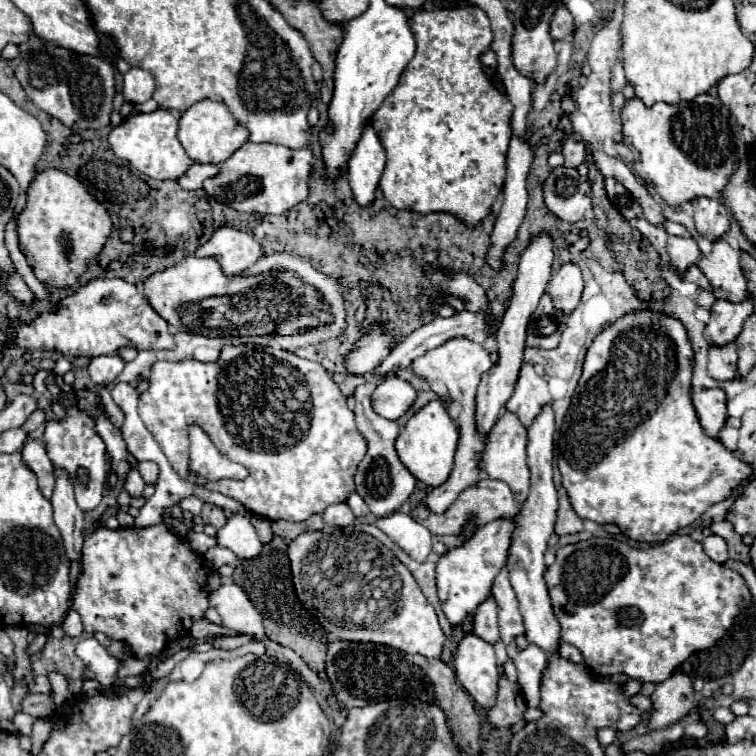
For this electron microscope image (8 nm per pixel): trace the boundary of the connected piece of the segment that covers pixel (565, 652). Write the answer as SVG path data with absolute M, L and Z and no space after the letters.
M560 643L560 657L566 659L566 661L572 661L572 663L580 663L584 665L584 659L580 655L580 651L568 643Z

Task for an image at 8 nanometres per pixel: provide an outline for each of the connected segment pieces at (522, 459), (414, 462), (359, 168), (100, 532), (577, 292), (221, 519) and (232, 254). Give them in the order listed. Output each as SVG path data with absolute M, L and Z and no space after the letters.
M506 411L498 419L494 431L490 433L490 441L486 443L486 451L484 451L484 457L482 457L484 471L488 473L488 477L506 481L510 485L510 489L514 491L514 499L518 503L526 501L526 495L528 495L528 489L530 489L530 471L528 471L528 465L526 465L526 443L528 443L526 427L520 423L516 413Z
M438 399L438 401L430 401L422 411L418 411L406 423L406 427L398 435L396 451L398 451L398 457L402 459L402 463L406 463L406 467L410 467L410 473L416 479L426 483L428 487L440 487L452 471L458 439L460 439L460 431L458 431L456 421L450 417L446 405Z
M368 125L358 141L358 147L354 149L348 161L348 183L352 187L352 193L358 205L362 207L372 205L384 165L386 165L384 149L372 125Z
M164 523L144 529L118 527L114 531L102 525L86 537L82 553L82 575L76 583L72 609L80 613L88 635L102 631L110 639L124 641L138 659L144 659L146 655L160 655L166 647L166 639L170 643L186 635L192 623L204 617L208 609L208 567L202 557L190 549L188 541L172 533Z
M566 263L552 275L546 293L552 297L556 309L570 315L580 303L582 289L584 289L584 281L580 267L574 263Z
M208 503L202 505L200 517L204 519L204 523L214 525L216 529L220 529L220 527L226 523L226 515L224 515L224 511L222 511L220 507L216 507L216 505L208 505Z
M220 227L208 243L198 247L196 257L214 257L224 275L234 277L262 257L262 247L250 233L236 231L232 227Z

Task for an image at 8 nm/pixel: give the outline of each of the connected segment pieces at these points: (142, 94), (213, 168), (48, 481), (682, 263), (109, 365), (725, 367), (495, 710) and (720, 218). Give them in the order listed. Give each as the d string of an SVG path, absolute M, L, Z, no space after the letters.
M132 67L130 71L124 73L122 95L126 103L132 103L132 105L144 103L152 97L152 93L154 93L154 77L148 71L140 67Z
M194 163L192 167L188 167L188 171L184 175L180 175L176 179L176 183L182 187L182 189L188 189L188 191L196 191L202 187L204 179L208 179L210 175L216 175L218 173L218 165L202 165L202 163Z
M26 441L24 447L22 447L22 461L26 463L26 467L38 477L38 487L42 491L42 495L46 499L52 497L52 491L54 491L54 465L50 463L48 455L46 455L46 449L40 441Z
M670 235L668 241L666 241L666 251L668 251L672 263L680 271L694 265L698 261L698 257L700 257L700 249L698 249L696 241L690 239L690 237L674 237L674 235Z
M116 353L114 355L98 355L98 357L92 357L92 361L88 365L88 373L94 383L108 385L120 375L122 367L124 367L124 361L120 355L116 355Z
M728 343L724 347L710 347L708 351L708 373L716 381L730 381L736 375L736 347Z
M506 675L500 677L498 683L498 699L492 709L488 709L488 721L498 727L512 727L518 723L526 711L526 701L520 693L520 687L516 683L510 683Z
M698 197L694 199L692 207L694 207L696 229L704 239L718 241L726 235L726 231L730 229L730 215L720 201Z

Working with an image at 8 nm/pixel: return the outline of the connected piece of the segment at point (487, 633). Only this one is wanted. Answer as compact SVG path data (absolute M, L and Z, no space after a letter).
M492 597L486 599L474 615L474 631L472 633L476 637L488 641L490 645L494 645L500 639L500 635L498 635L498 617L496 615L498 615L496 613L496 603L494 603Z

